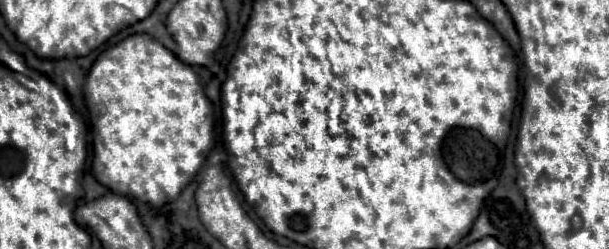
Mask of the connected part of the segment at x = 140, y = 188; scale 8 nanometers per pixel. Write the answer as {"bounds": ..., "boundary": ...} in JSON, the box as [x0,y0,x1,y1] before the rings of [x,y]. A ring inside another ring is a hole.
{"bounds":[85,33,213,207],"boundary":[[[147,33],[134,34],[103,51],[87,77],[85,103],[93,125],[93,175],[113,193],[161,207],[195,177],[213,145],[213,107],[189,65]]]}

